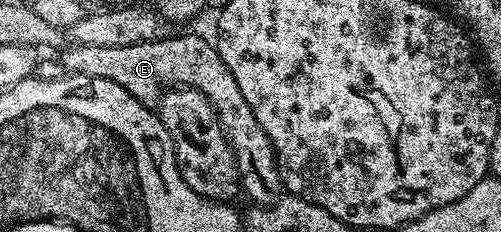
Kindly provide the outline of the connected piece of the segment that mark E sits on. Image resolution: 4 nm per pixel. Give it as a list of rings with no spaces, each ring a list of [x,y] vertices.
[[[172,36],[169,40],[164,39],[147,40],[130,46],[86,46],[75,43],[65,47],[58,59],[65,73],[113,80],[135,100],[149,106],[159,105],[165,90],[177,86],[197,88],[214,106],[216,117],[220,119],[220,125],[224,127],[224,133],[232,145],[243,195],[248,195],[252,202],[260,206],[277,203],[285,195],[286,189],[280,177],[276,151],[266,130],[258,126],[258,118],[254,110],[250,110],[250,102],[246,102],[238,82],[234,82],[230,66],[222,62],[215,43],[211,39],[203,40],[200,36]]]

